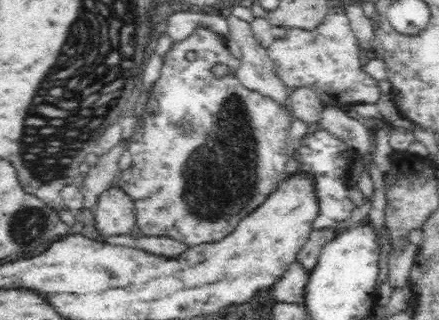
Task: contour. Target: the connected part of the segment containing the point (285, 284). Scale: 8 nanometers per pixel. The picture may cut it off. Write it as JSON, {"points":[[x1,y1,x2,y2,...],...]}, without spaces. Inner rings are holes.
{"points":[[300,261,290,262,281,279,270,289,271,298,276,302,306,303,306,285,310,283,310,273,311,270,306,269]]}

